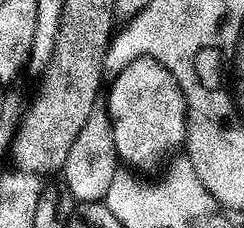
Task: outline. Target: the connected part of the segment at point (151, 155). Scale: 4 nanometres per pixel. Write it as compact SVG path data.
M132 57L128 64L116 75L112 88L107 88L106 114L112 124L112 136L116 153L121 164L129 168L152 167L160 163L175 147L183 148L188 137L188 106L184 100L178 81L158 61L147 57Z

